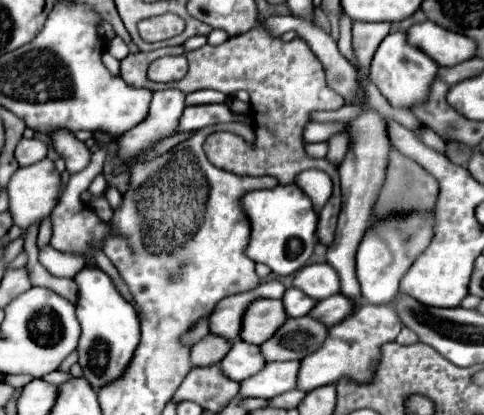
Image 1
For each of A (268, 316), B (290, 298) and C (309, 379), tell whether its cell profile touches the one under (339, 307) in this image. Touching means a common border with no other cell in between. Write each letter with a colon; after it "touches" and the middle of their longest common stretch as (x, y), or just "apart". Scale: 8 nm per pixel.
A: apart
B: touches (313, 307)
C: touches (344, 319)

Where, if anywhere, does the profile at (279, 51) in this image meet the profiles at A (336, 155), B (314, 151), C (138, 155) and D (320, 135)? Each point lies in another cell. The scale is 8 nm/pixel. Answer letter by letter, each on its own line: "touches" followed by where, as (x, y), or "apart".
A: touches (330, 161)
B: touches (310, 155)
C: touches (171, 87)
D: touches (303, 132)

